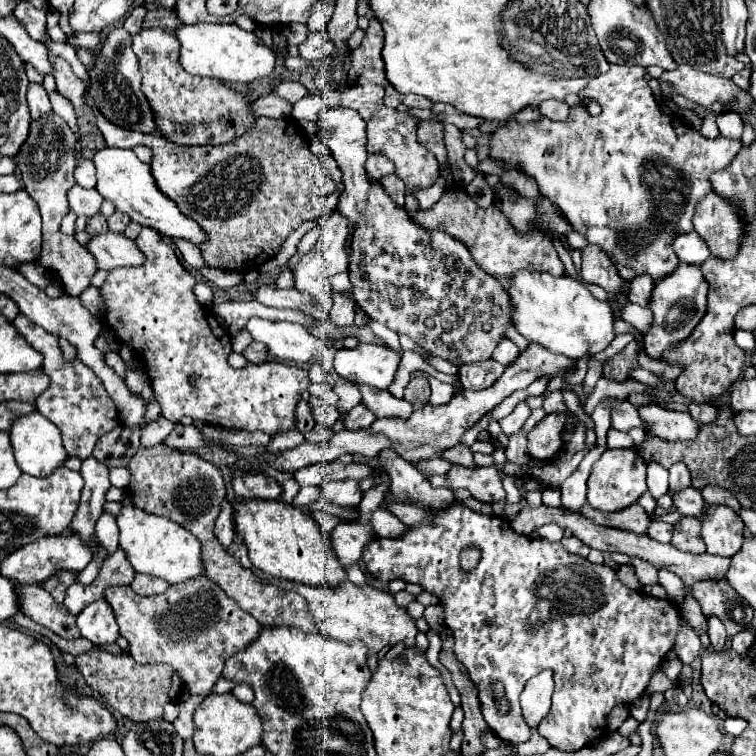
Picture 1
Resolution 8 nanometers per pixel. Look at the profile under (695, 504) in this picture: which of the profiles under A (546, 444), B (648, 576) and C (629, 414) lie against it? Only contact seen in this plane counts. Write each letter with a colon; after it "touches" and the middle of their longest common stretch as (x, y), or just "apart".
A: apart
B: apart
C: apart

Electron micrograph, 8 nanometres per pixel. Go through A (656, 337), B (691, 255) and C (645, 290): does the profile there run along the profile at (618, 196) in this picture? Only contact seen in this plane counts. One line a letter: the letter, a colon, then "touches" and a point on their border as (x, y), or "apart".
A: touches (670, 273)
B: touches (673, 244)
C: touches (644, 274)

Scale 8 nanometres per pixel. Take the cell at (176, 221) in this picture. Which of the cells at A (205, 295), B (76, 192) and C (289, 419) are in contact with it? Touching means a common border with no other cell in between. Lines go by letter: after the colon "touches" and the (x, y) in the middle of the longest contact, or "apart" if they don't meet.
A: apart
B: touches (99, 193)
C: touches (156, 230)

